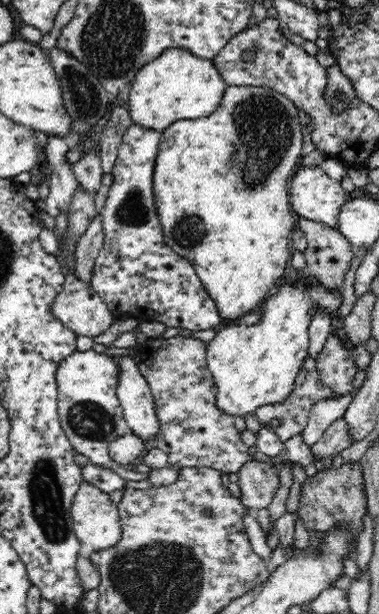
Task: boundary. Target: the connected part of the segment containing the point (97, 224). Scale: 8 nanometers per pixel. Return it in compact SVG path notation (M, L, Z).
M99 212L84 229L76 243L76 275L85 282L89 282L91 279L95 259L103 247L104 239L103 216Z

